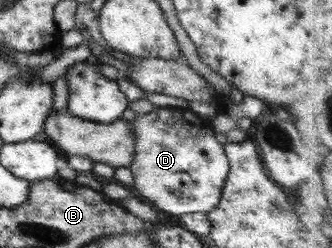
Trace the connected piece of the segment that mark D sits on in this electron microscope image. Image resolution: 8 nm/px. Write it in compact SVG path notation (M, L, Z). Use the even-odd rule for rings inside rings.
M155 106L146 114L135 114L130 123L134 137L133 158L128 166L133 176L129 187L131 192L140 194L172 216L210 212L218 204L229 169L223 145L216 141L211 123L182 107Z

